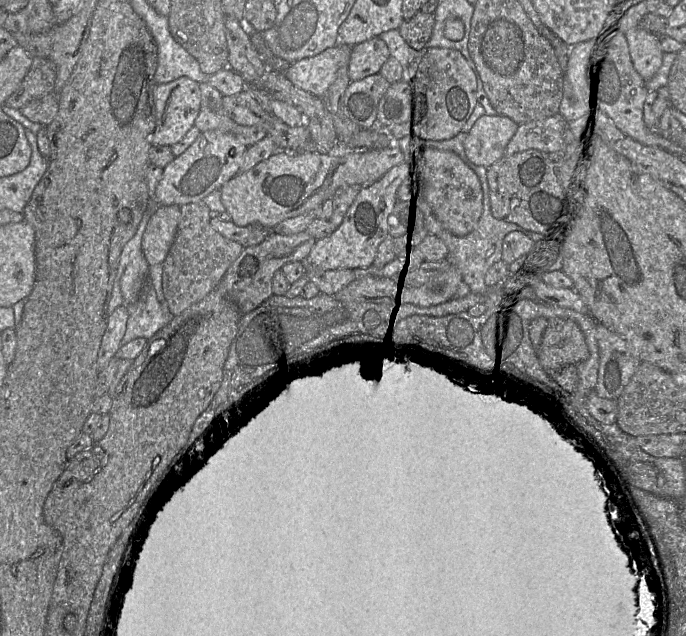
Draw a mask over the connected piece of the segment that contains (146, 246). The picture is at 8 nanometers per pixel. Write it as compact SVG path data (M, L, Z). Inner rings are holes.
M159 205L150 217L142 237L142 252L149 266L163 264L175 240L180 206Z

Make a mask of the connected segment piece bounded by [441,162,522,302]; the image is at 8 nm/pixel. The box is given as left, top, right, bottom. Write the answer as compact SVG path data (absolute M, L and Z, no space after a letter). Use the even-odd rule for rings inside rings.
M471 162L467 164L475 171L479 177L483 194L484 194L484 210L479 219L476 227L468 235L458 237L451 232L441 227L441 238L449 249L447 259L451 264L459 271L461 277L469 285L470 290L483 297L483 302L495 302L497 299L506 299L499 297L501 294L498 291L494 291L492 287L489 287L485 283L485 275L489 268L497 261L502 260L502 245L505 236L515 230L520 230L518 225L505 222L497 219L493 216L490 208L489 200L489 186L487 181L487 168L482 166L475 166Z

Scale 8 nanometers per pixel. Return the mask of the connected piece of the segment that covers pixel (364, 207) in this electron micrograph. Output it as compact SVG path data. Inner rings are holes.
M403 162L371 186L361 188L341 225L329 236L316 240L305 261L313 267L328 271L369 268L379 245L389 236L388 219L396 209L398 189L409 178L410 173Z

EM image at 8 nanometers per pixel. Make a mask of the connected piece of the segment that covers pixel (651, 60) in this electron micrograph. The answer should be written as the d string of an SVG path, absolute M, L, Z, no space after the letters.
M631 29L624 34L634 68L646 83L662 66L661 38L646 29Z

